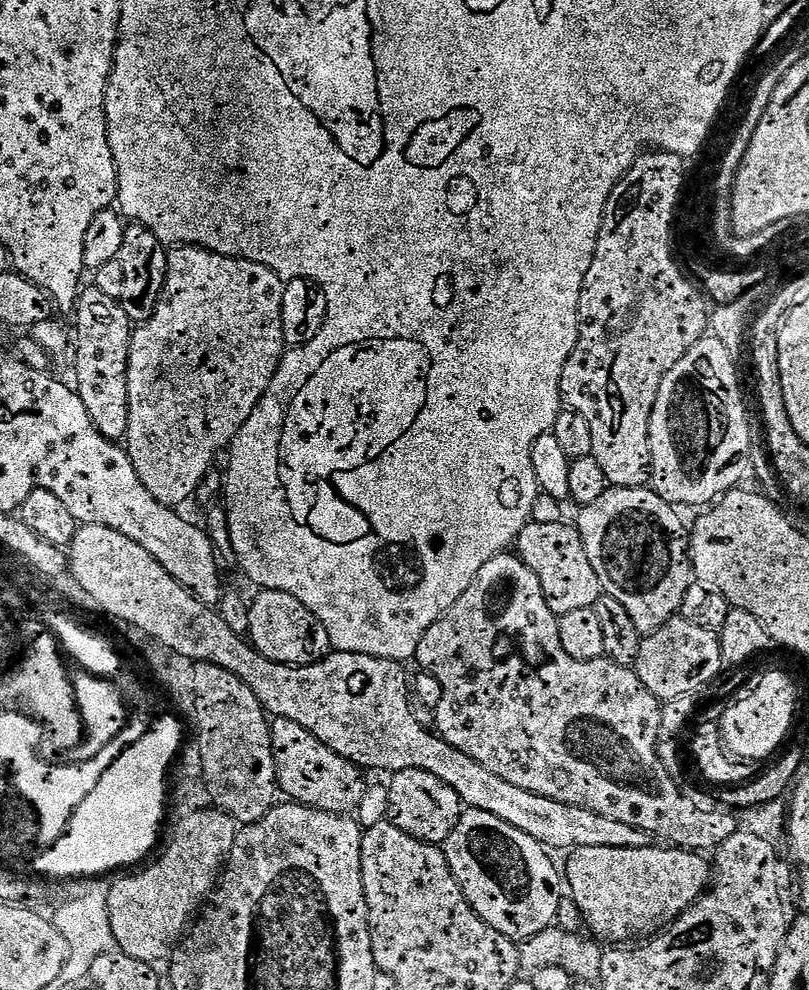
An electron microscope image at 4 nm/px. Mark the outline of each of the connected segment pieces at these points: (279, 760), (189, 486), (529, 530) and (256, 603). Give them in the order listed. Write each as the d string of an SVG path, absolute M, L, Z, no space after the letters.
M276 718L271 721L271 726L276 783L279 791L288 795L285 797L289 801L320 808L323 812L352 814L359 809L366 791L365 773L359 766L336 756L330 746L318 742L318 738L314 738L310 730L298 726L298 722Z
M176 246L168 254L168 277L160 295L154 314L146 323L133 331L130 342L130 358L128 359L128 389L130 390L130 426L126 437L126 451L134 462L134 470L138 478L142 478L142 486L146 490L165 497L176 495L184 500L195 497L198 486L206 474L213 471L216 455L231 445L231 442L242 430L242 426L254 414L258 402L266 394L270 382L280 365L286 345L282 330L282 298L284 297L285 281L281 280L274 270L262 266L258 262L230 258L222 254L214 254L205 248L195 246Z
M552 520L546 521L545 524L536 523L529 522L520 532L518 555L526 562L526 566L530 566L530 570L534 570L534 574L538 574L538 582L542 582L542 590L546 594L550 611L559 618L570 614L570 610L595 608L600 601L602 589L598 582L598 574L594 574L594 566L590 566L590 558L586 554L586 546L582 542L580 531L571 523L555 524Z
M269 588L257 591L255 594L257 596L251 597L248 605L250 610L250 630L247 639L257 652L261 652L263 656L270 658L274 662L289 666L316 664L319 660L328 659L333 651L333 646L326 626L313 612L306 610L306 606L302 606L302 602L298 602L298 598L294 598L294 594L286 594L282 590L270 590Z

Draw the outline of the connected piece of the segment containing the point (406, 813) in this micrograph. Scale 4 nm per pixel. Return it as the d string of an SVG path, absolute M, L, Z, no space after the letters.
M402 770L391 777L392 784L387 785L388 790L388 816L391 823L398 826L406 834L428 844L443 845L460 821L462 805L460 795L442 778L434 778L426 770Z

